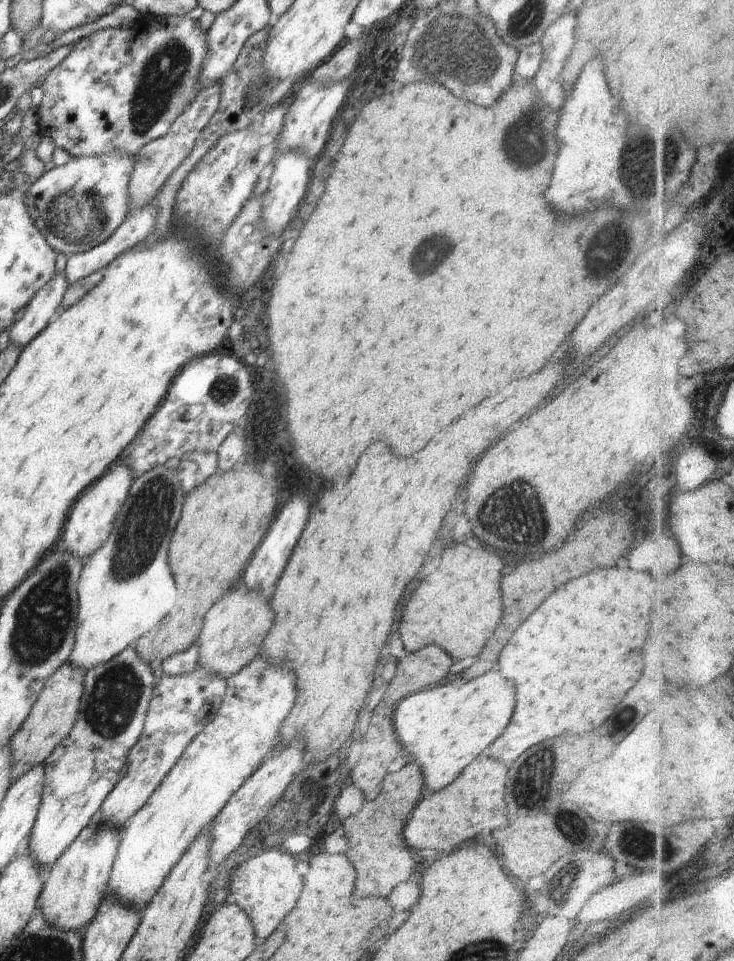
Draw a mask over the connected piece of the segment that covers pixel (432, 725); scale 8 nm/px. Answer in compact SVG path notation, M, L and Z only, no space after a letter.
M498 670L485 672L469 681L448 679L434 687L429 687L402 699L395 708L393 723L395 733L410 759L421 768L425 782L425 794L438 792L456 780L457 776L474 760L483 754L510 724L516 702L516 687L506 680Z

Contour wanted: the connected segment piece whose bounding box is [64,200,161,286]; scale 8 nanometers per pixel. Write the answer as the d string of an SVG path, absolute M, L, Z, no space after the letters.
M152 200L151 204L146 208L140 211L129 212L124 222L116 229L116 232L114 232L111 237L108 237L102 244L88 249L86 252L68 256L64 274L69 286L86 278L93 272L106 269L116 257L136 247L149 234L152 234L154 229L161 226L158 224L157 216L157 201Z

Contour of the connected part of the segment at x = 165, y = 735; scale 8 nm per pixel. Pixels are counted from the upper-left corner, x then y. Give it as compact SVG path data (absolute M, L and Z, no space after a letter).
M198 667L190 674L169 677L163 675L152 693L144 723L143 733L127 756L128 771L122 774L114 790L105 798L98 814L91 818L90 827L120 830L125 822L136 814L164 777L179 761L197 734L200 734L216 716L223 703L227 682L216 675L207 675Z

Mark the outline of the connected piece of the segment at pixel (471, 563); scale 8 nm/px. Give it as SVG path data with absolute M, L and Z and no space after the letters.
M456 544L446 550L446 554L436 564L436 572L428 576L418 588L412 592L400 626L400 636L404 642L404 648L410 653L416 652L428 645L441 646L453 659L460 661L464 658L479 656L488 638L499 625L504 610L502 594L500 594L500 572L504 568L504 562L498 554L486 548L472 550L466 544Z

